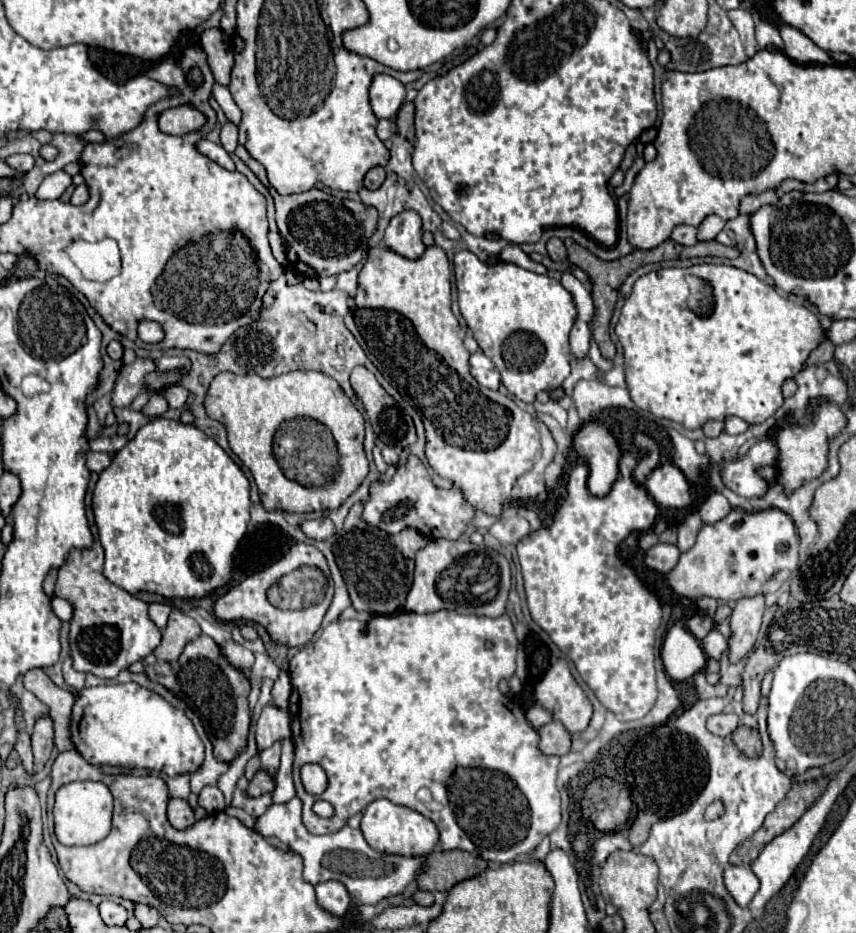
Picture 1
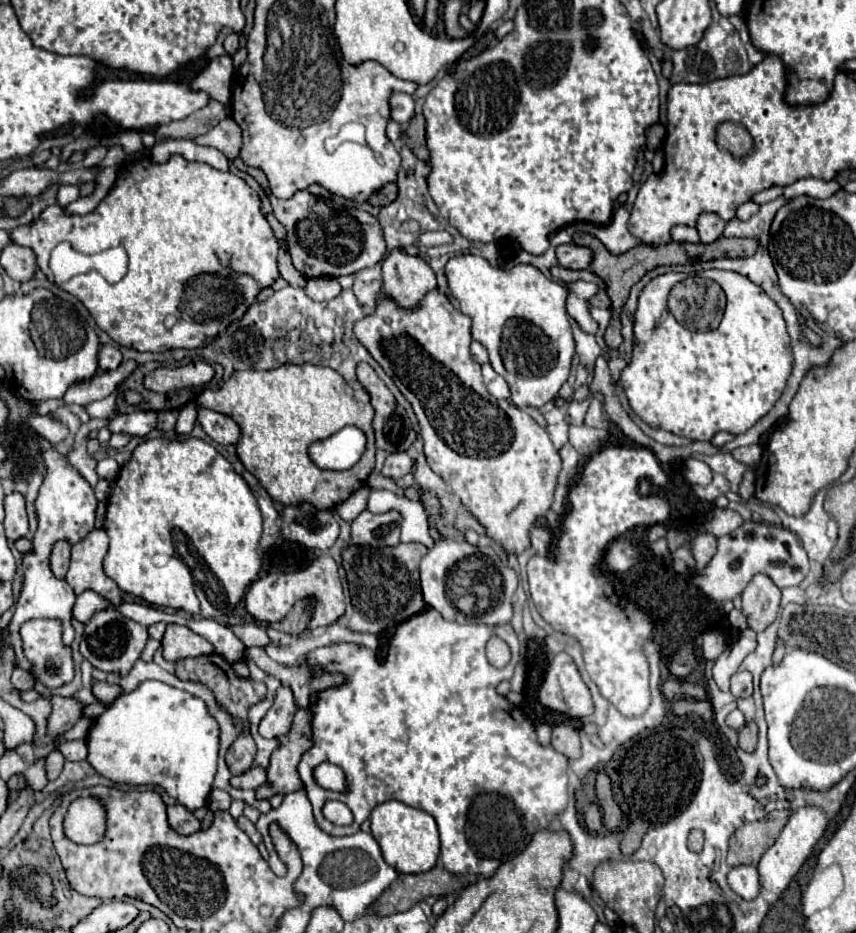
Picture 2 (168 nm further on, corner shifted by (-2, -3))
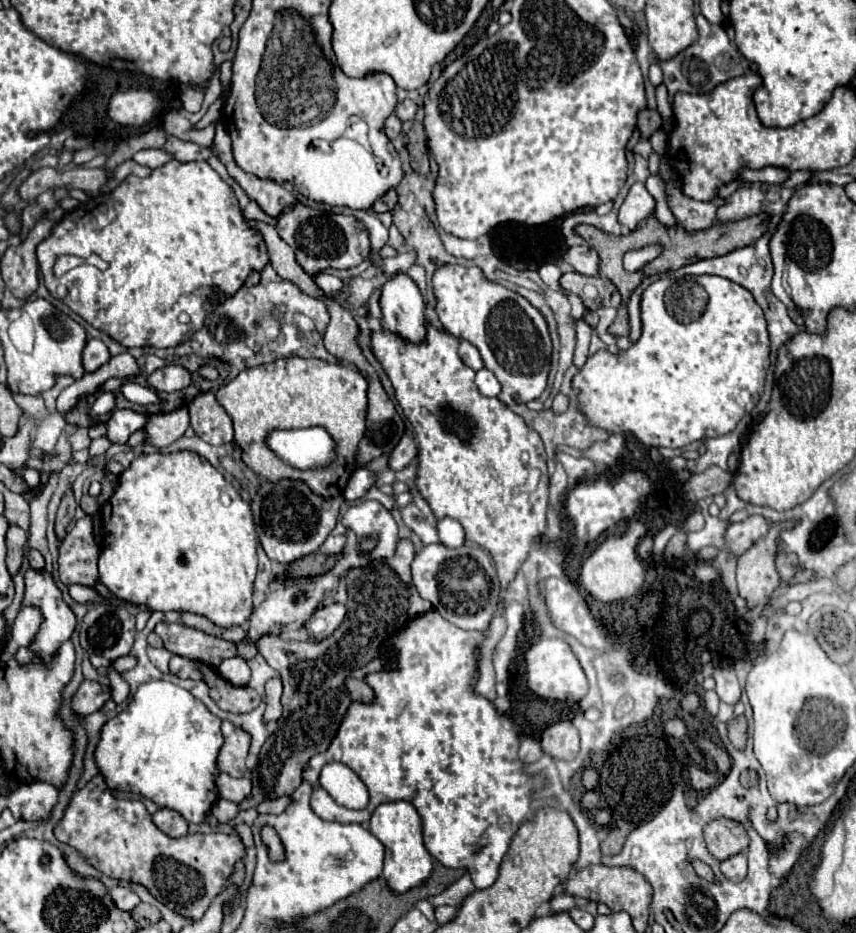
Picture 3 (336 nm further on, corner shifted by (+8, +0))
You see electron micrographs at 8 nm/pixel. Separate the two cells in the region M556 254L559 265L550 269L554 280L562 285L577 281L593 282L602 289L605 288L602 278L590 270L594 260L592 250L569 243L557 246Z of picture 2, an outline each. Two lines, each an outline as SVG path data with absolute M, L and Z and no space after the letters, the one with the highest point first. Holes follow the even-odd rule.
M575 243L557 246L556 254L558 264L571 270L588 270L594 260L592 250Z
M558 265L550 269L550 273L554 280L562 283L562 285L568 285L572 282L584 281L593 282L598 284L602 289L605 288L604 281L599 276L596 276L593 271L588 270L571 270L570 268L563 268Z

